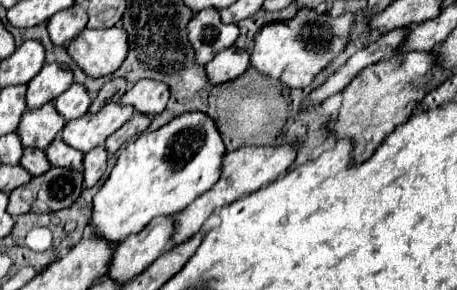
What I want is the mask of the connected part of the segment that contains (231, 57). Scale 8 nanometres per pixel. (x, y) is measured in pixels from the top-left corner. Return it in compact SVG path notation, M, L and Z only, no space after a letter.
M227 48L225 52L219 52L219 56L215 56L205 66L205 70L207 70L207 78L211 84L223 84L241 76L249 64L251 64L249 50Z

